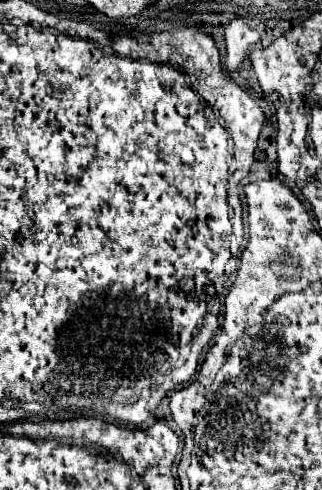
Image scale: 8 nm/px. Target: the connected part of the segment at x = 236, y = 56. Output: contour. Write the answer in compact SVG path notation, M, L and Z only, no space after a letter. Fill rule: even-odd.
M235 17L225 29L225 41L227 41L225 67L229 73L235 73L249 57L251 45L257 45L261 41L261 35L255 29L249 29L241 17Z

